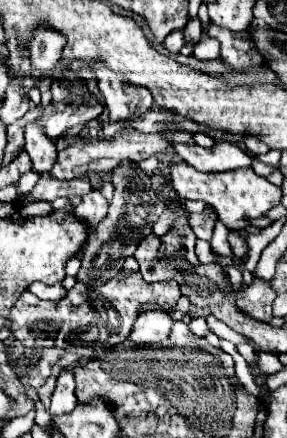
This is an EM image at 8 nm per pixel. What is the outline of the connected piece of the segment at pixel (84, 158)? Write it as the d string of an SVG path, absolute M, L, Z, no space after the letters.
M126 129L118 135L114 135L112 139L104 139L104 141L88 141L88 143L76 143L64 151L58 153L58 161L56 165L52 167L50 175L56 177L56 179L78 179L78 177L84 177L84 173L108 173L112 171L114 167L118 167L122 161L132 161L132 163L140 163L148 157L162 157L166 151L172 151L172 155L176 155L174 151L174 145L176 143L188 143L188 145L194 145L194 139L190 133L186 131L164 131L164 133L150 133L150 135L144 135L140 131L134 131L134 129Z

